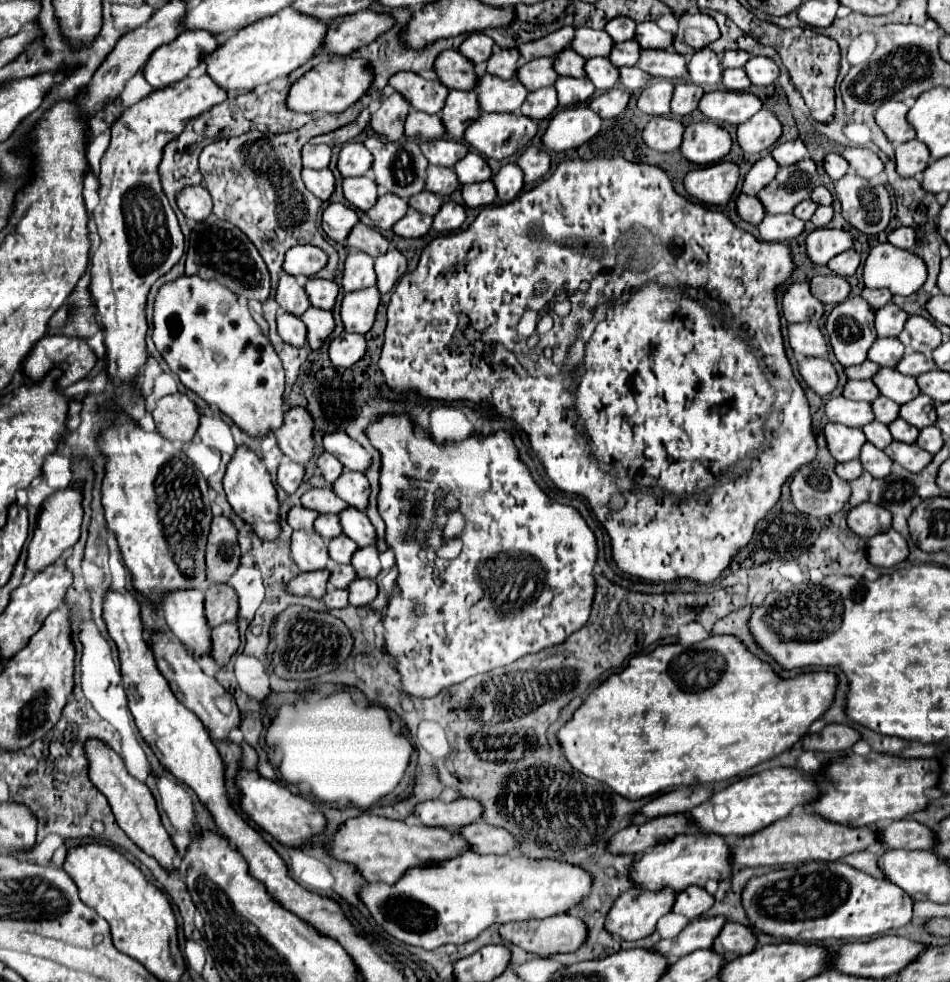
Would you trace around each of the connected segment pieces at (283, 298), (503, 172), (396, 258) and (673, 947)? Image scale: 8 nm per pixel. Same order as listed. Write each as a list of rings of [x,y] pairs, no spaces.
[[[282,273],[280,283],[278,283],[278,291],[276,291],[276,301],[280,303],[280,307],[296,317],[302,317],[302,313],[310,307],[306,289],[302,285],[298,285],[298,281],[292,275]]]
[[[506,163],[494,175],[492,183],[496,185],[496,191],[498,191],[498,199],[500,201],[512,201],[520,193],[520,189],[524,187],[522,169],[516,163]]]
[[[390,247],[386,255],[378,257],[374,263],[374,269],[378,275],[380,293],[388,293],[398,283],[398,279],[406,273],[406,267],[408,267],[406,257],[394,247]]]
[[[694,919],[688,923],[686,929],[680,931],[674,939],[662,939],[656,943],[656,951],[664,957],[676,961],[692,951],[698,949],[710,949],[710,943],[714,943],[714,935],[726,925],[726,919]]]

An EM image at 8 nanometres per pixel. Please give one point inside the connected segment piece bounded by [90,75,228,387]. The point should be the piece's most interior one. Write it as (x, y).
(140, 240)

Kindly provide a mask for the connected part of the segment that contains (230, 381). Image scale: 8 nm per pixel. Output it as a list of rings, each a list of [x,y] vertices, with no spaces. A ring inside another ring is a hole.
[[[184,275],[184,277],[180,277],[180,279],[176,279],[174,283],[166,283],[166,285],[160,287],[160,291],[156,293],[156,301],[154,301],[154,319],[152,319],[152,323],[154,323],[152,341],[154,341],[156,349],[160,351],[160,355],[164,357],[164,361],[168,363],[168,367],[172,369],[172,373],[176,373],[176,375],[180,377],[180,381],[182,381],[188,389],[192,389],[194,393],[198,393],[198,395],[200,395],[204,401],[208,401],[210,405],[216,405],[224,415],[228,415],[228,417],[230,417],[246,435],[250,435],[252,439],[264,439],[268,433],[272,433],[272,431],[276,431],[278,427],[282,427],[282,415],[284,415],[284,407],[282,407],[282,403],[284,403],[284,371],[282,371],[282,363],[280,363],[280,359],[278,359],[278,355],[276,355],[276,351],[274,351],[274,347],[272,347],[272,343],[268,341],[268,337],[262,335],[260,327],[258,327],[256,321],[252,319],[248,307],[242,305],[230,289],[222,287],[222,285],[216,283],[216,281],[204,281],[204,279],[196,277],[196,275],[194,275],[194,277],[186,277],[186,275]]]

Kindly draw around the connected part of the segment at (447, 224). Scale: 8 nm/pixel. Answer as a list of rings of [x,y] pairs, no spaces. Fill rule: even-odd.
[[[446,201],[442,205],[442,209],[438,211],[438,215],[434,217],[434,225],[432,229],[436,233],[446,233],[446,231],[458,231],[462,227],[466,219],[466,213],[464,213],[464,207],[454,203],[454,201]]]

